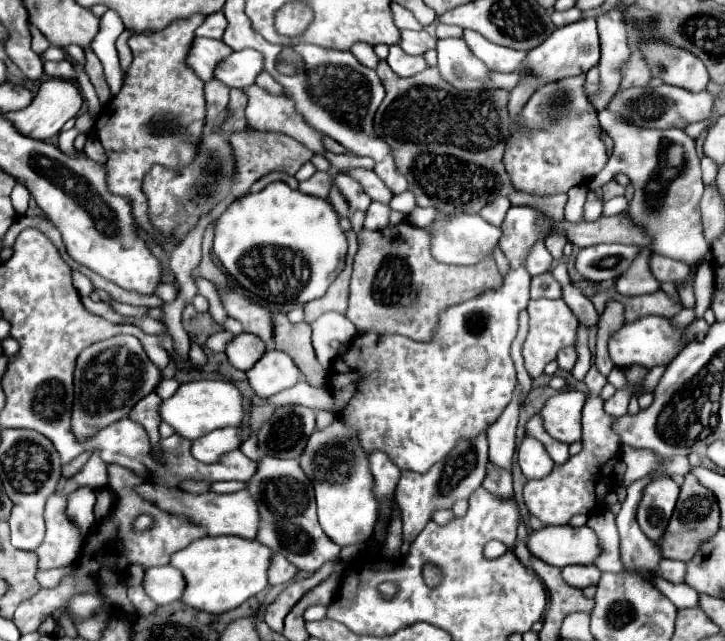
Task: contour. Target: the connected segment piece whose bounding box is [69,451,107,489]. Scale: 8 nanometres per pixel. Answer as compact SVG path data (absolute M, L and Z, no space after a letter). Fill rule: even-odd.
M91 453L91 459L87 461L87 465L69 479L69 483L79 489L83 485L89 485L93 489L105 487L107 485L107 463L103 459L99 459L99 453Z

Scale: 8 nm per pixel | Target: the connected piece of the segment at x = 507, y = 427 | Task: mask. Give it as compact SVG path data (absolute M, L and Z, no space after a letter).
M517 383L511 403L487 431L489 459L495 465L507 467L507 469L511 469L511 457L515 453L515 427L517 427L517 417L519 417L521 395L523 395L523 391L521 391L521 385Z

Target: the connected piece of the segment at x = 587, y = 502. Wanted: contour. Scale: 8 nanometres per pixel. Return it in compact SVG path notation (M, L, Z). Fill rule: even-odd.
M593 365L585 375L583 383L589 387L589 399L583 407L583 441L585 447L579 455L571 457L567 463L557 465L547 479L527 481L523 489L525 505L531 515L539 517L549 525L567 525L573 515L595 515L605 509L605 497L615 485L615 465L617 453L621 457L621 437L613 431L613 417L603 411L603 399L599 391L607 383L607 379Z

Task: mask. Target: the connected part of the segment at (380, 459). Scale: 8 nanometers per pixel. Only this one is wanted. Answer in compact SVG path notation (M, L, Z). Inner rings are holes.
M375 449L371 451L371 473L375 475L375 495L377 499L391 499L398 484L401 469L387 457L387 453Z

